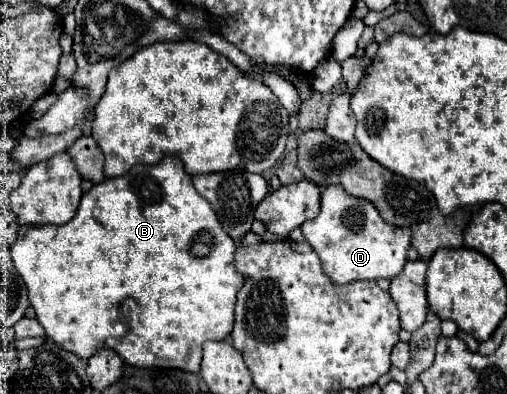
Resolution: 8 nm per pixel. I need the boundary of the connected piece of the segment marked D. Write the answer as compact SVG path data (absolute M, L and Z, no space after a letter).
M327 186L321 192L321 212L303 226L305 240L321 258L321 268L335 284L349 284L355 280L393 278L409 260L411 230L387 224L377 208L367 200L349 196L341 186Z

